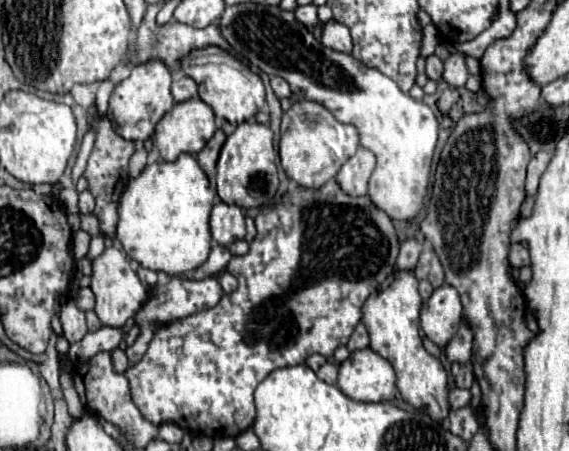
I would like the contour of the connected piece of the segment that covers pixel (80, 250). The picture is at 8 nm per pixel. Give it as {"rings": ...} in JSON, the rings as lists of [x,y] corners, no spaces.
{"rings":[[[77,230],[73,232],[73,256],[79,260],[79,258],[85,258],[87,252],[89,252],[89,242],[91,242],[91,236],[83,230]]]}

